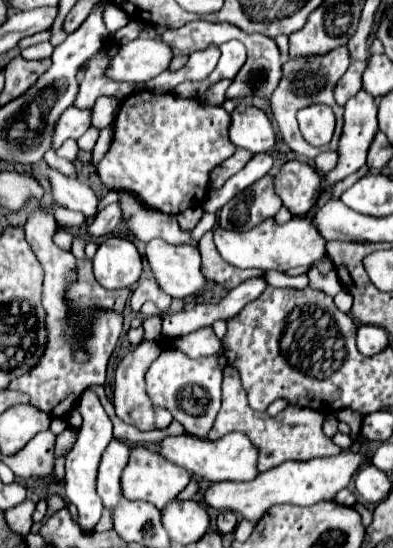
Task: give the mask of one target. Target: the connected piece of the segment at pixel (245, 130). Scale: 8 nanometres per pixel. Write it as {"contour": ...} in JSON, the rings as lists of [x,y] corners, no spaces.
{"contour":[[[237,104],[231,112],[229,140],[237,148],[245,148],[253,154],[271,152],[275,146],[275,130],[263,110],[253,104]]]}

